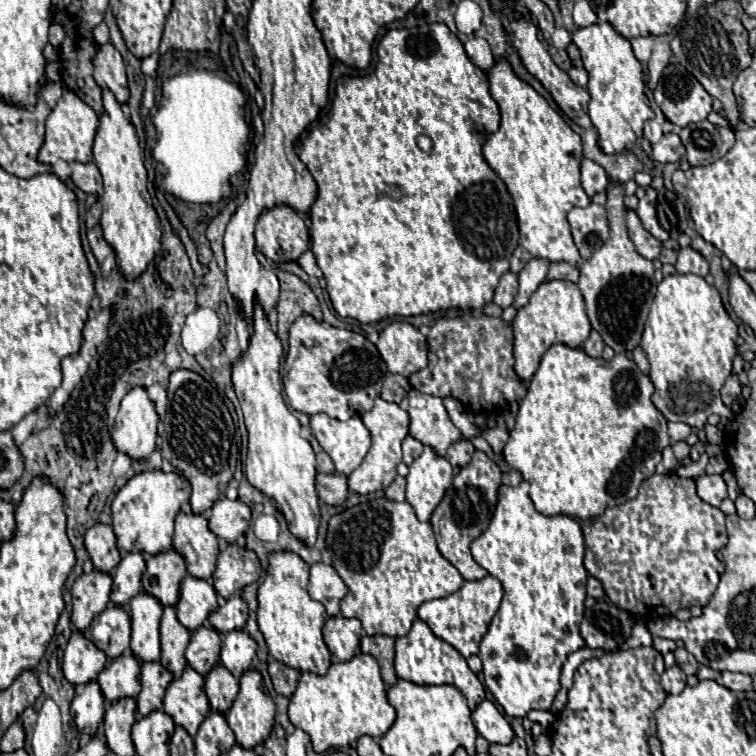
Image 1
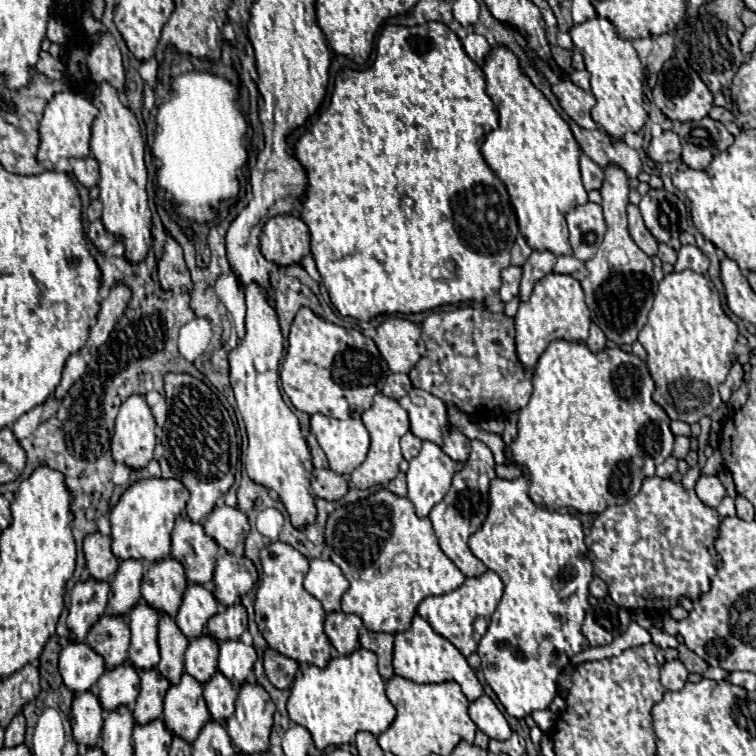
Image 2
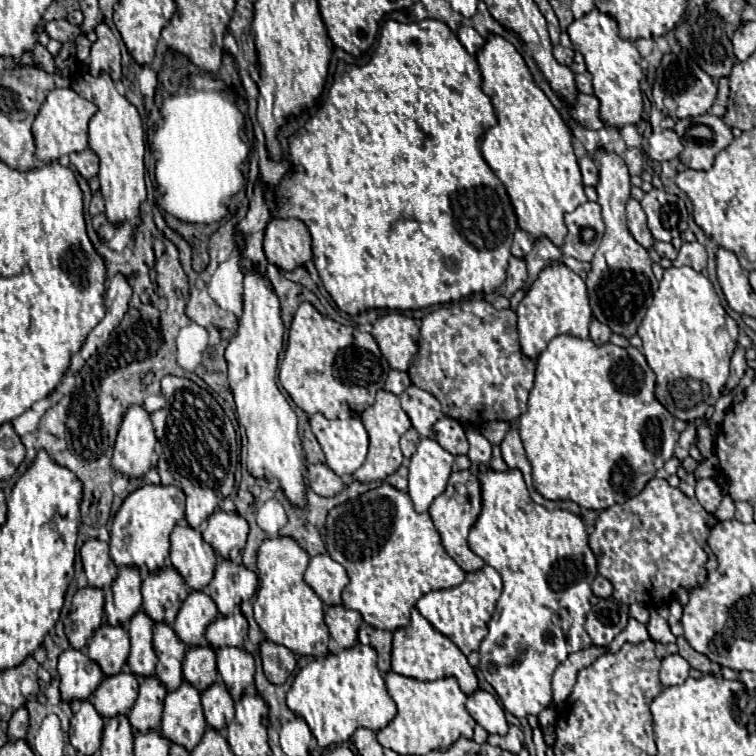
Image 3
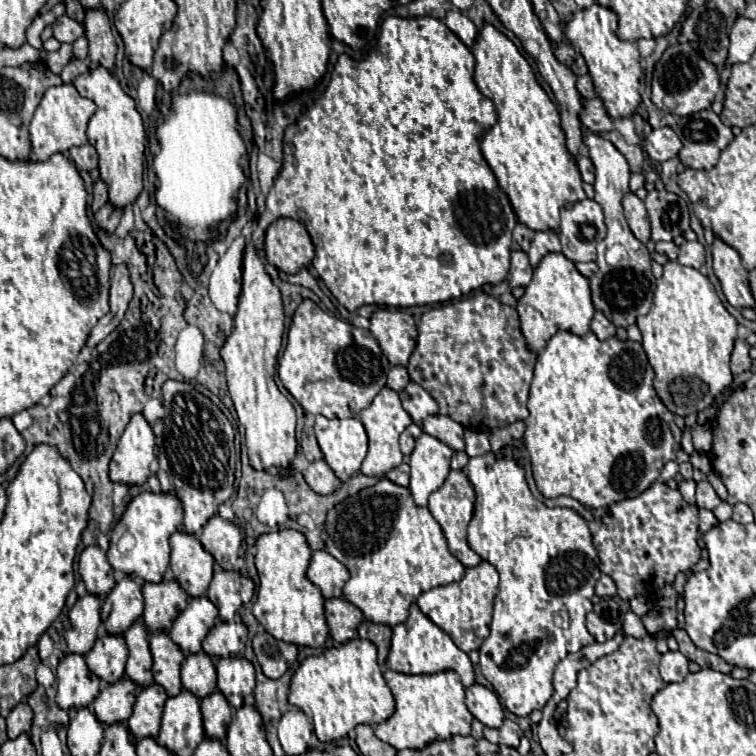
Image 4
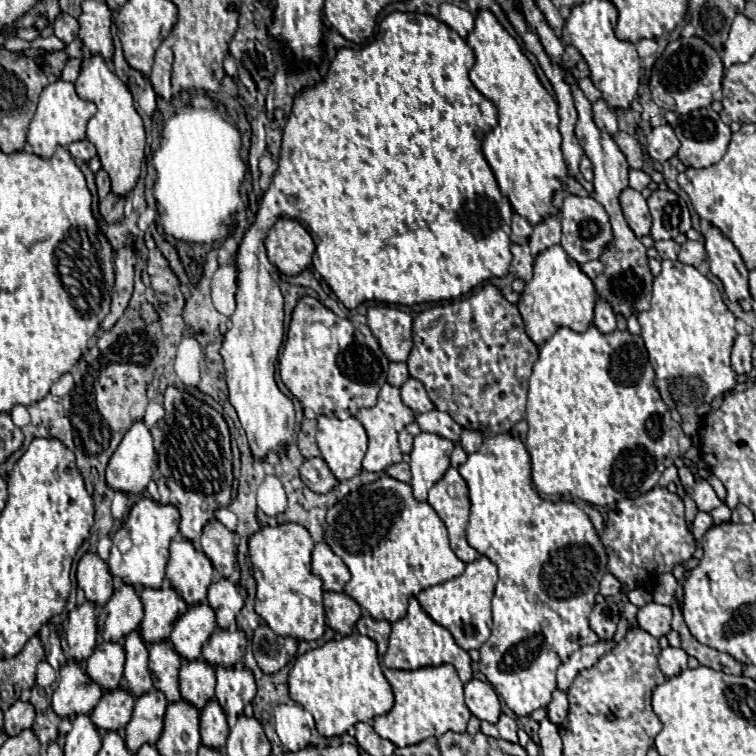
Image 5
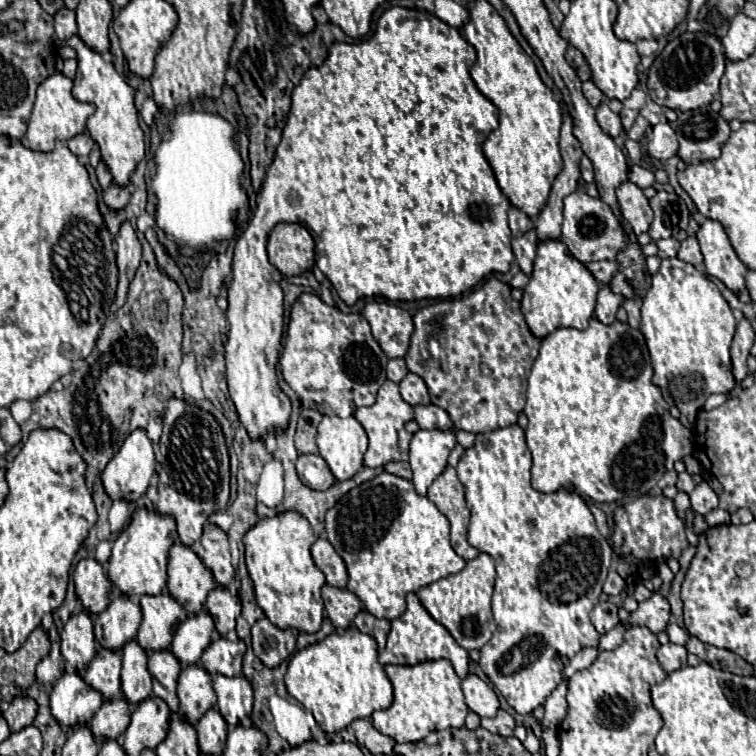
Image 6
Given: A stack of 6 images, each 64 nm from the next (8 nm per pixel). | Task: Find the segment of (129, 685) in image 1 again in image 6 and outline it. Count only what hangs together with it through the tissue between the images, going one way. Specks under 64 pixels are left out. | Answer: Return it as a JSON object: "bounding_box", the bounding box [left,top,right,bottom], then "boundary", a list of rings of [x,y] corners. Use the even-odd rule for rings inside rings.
{"bounding_box":[90,698,130,740],"boundary":[[[124,698],[104,700],[102,708],[94,714],[90,730],[96,740],[116,740],[130,724],[130,706]]]}

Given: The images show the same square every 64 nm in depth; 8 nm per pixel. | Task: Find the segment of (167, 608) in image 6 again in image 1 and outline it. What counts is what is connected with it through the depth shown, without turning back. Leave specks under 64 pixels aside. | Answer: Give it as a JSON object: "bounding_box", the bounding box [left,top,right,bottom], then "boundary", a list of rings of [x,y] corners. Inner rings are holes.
{"bounding_box":[142,550,186,606],"boundary":[[[168,550],[146,558],[142,588],[146,594],[154,596],[162,606],[176,606],[182,576],[186,576],[184,558],[178,552]]]}

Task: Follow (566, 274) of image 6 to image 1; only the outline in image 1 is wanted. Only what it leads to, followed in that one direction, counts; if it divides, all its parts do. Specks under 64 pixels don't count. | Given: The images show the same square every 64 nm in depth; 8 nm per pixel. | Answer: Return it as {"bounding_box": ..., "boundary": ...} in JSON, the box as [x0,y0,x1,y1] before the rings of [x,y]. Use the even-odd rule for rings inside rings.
{"bounding_box":[512,280,590,380],"boundary":[[[546,280],[530,296],[530,302],[522,306],[512,322],[514,328],[514,358],[516,374],[522,380],[530,380],[536,372],[540,358],[552,344],[566,344],[578,348],[590,334],[590,320],[586,316],[586,306],[582,292],[574,282],[568,280]]]}

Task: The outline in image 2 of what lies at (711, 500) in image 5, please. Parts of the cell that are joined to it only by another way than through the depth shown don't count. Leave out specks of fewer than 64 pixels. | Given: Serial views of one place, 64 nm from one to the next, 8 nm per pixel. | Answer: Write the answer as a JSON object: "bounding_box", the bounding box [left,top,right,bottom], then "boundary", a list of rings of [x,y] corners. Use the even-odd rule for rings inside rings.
{"bounding_box":[696,476,726,508],"boundary":[[[700,476],[698,484],[696,484],[696,494],[708,508],[716,508],[722,502],[722,498],[726,496],[724,486],[716,476]]]}

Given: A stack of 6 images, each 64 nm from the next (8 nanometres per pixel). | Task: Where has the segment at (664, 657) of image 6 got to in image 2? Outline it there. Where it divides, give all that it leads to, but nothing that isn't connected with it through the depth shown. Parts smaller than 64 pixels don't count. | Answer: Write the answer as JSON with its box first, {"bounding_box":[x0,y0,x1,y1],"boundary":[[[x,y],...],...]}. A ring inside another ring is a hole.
{"bounding_box":[660,658,688,692],"boundary":[[[678,658],[666,662],[662,666],[662,670],[660,670],[660,682],[670,692],[680,690],[686,684],[686,678],[688,678],[688,670],[686,670],[686,666]]]}

